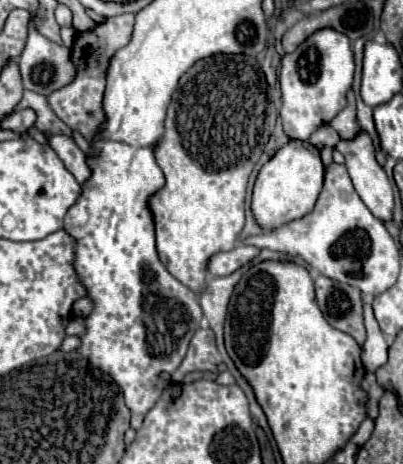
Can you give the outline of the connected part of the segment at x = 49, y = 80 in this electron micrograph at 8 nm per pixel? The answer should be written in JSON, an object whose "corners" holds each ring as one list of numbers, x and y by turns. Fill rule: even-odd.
{"corners":[[32,19,28,23,26,47,24,47,18,63,20,63,20,71,22,71,24,89,30,89,44,97,66,87,66,83,70,83,70,79,74,79,74,61,70,59,70,49,40,35,36,31,35,22]]}

